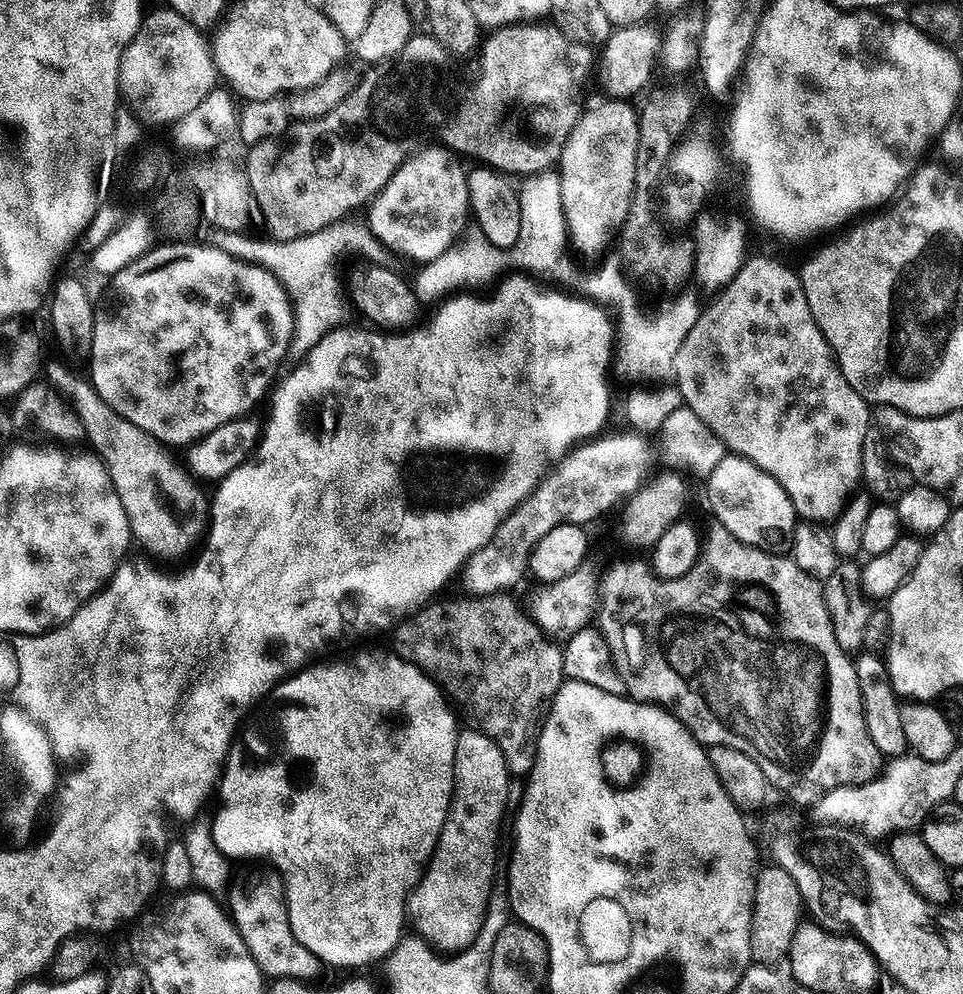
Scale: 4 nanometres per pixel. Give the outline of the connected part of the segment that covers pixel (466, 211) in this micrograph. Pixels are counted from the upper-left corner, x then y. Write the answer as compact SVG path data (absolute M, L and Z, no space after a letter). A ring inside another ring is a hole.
M429 146L427 148L420 149L415 156L409 156L406 163L389 178L386 187L377 194L375 200L371 201L370 207L367 209L367 212L369 211L368 218L366 217L366 225L369 230L380 241L381 245L387 249L387 251L389 248L390 251L397 252L398 255L405 256L408 260L429 262L438 258L438 256L447 251L447 249L451 247L456 240L460 239L470 220L470 205L468 203L468 178L465 169L460 169L459 162L461 163L461 161L457 159L453 153L449 152L447 148L443 146Z

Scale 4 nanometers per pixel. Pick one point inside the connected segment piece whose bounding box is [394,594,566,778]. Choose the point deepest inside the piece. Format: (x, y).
(487, 655)

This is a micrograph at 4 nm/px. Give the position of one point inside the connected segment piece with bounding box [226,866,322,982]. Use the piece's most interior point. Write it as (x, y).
(256, 904)

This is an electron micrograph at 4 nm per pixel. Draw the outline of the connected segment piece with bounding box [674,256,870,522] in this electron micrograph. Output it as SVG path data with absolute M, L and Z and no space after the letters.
M752 256L745 260L723 291L711 297L710 302L712 305L708 309L705 307L697 320L693 322L692 328L687 329L677 350L674 384L679 389L683 403L692 408L694 414L714 432L717 438L723 440L725 449L758 465L766 474L770 474L770 478L779 482L796 508L797 517L808 522L835 521L853 491L851 488L855 484L859 485L862 480L860 474L862 442L866 438L866 430L870 427L870 420L868 420L870 404L858 390L854 390L854 386L850 386L850 382L846 382L842 370L836 365L836 355L832 353L832 348L826 342L818 322L814 320L814 314L810 312L799 275L793 269L791 272L780 260L771 260L768 256L754 258Z

